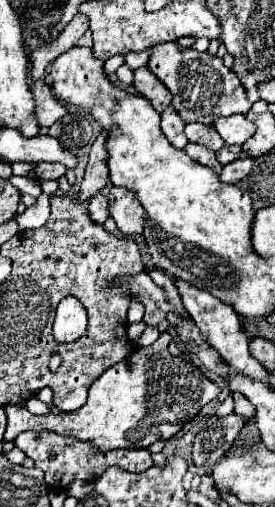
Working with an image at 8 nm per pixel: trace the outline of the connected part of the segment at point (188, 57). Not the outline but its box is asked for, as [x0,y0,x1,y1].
[147,42,251,124]

